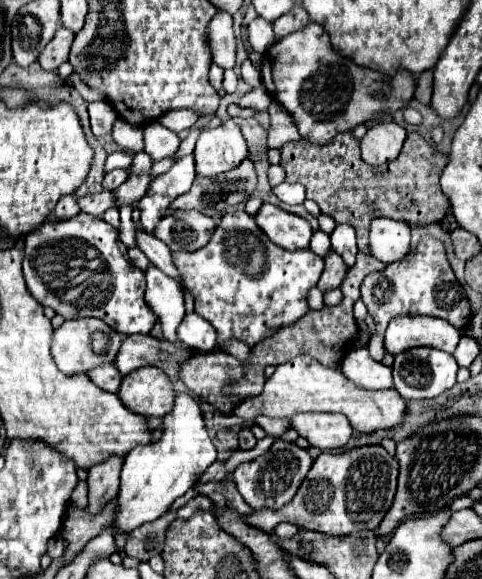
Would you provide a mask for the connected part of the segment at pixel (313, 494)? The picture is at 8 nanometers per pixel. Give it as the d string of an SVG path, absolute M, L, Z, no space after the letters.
M363 445L343 453L321 453L291 503L277 511L253 511L241 515L241 519L265 533L273 531L275 525L283 521L327 535L349 535L363 529L377 529L393 503L397 475L397 459L381 445Z

